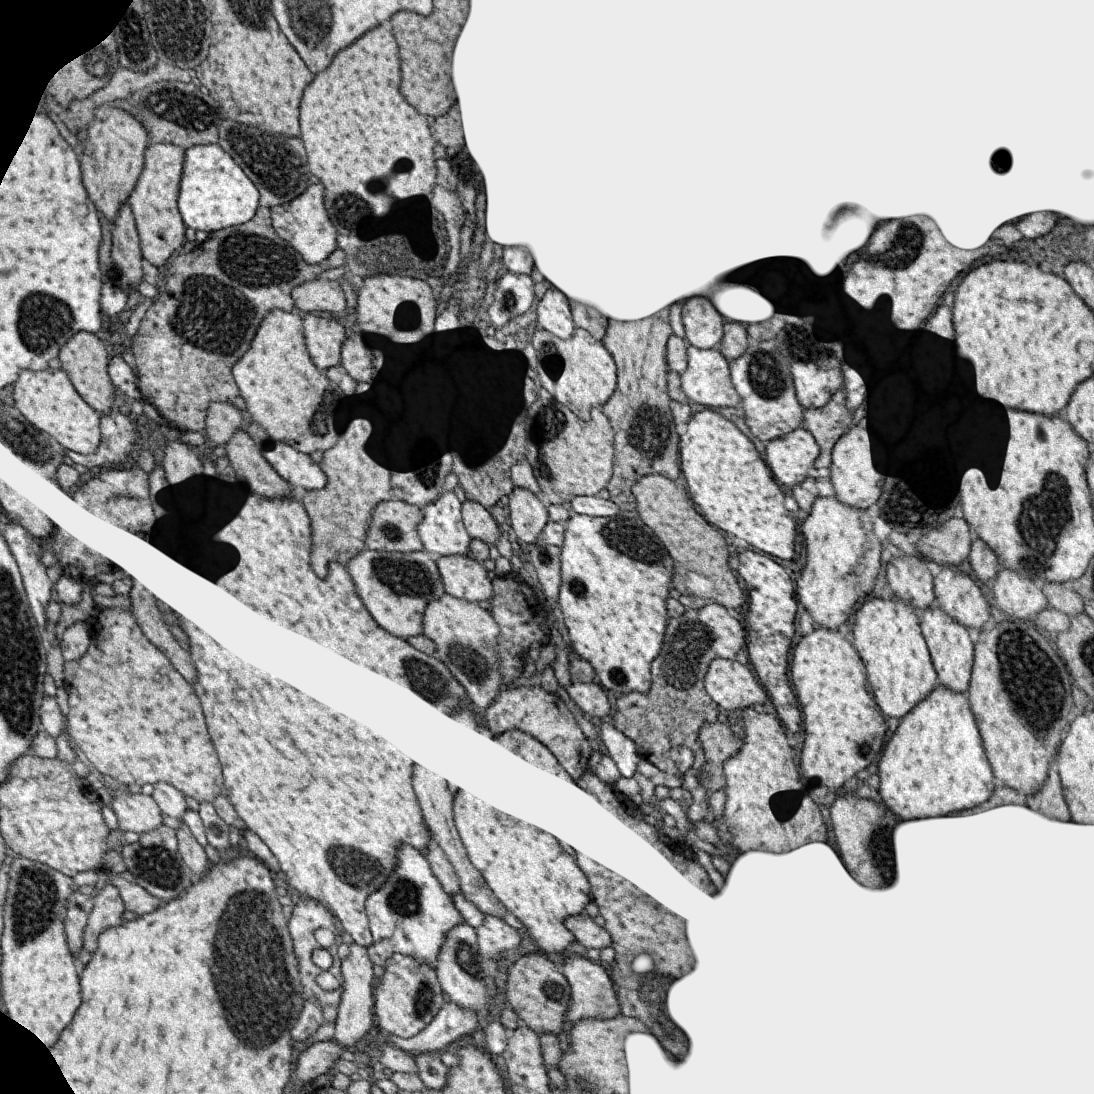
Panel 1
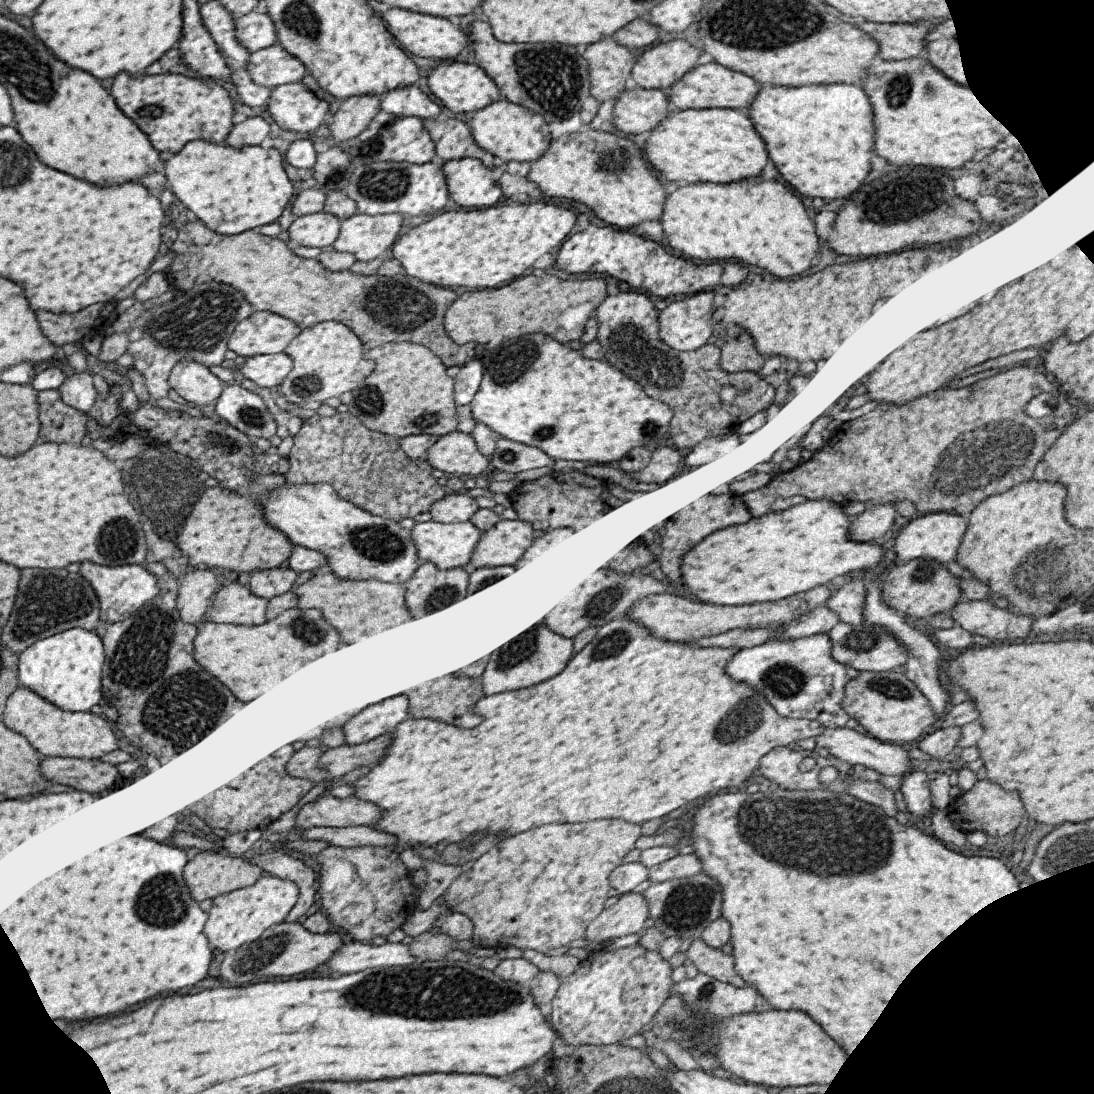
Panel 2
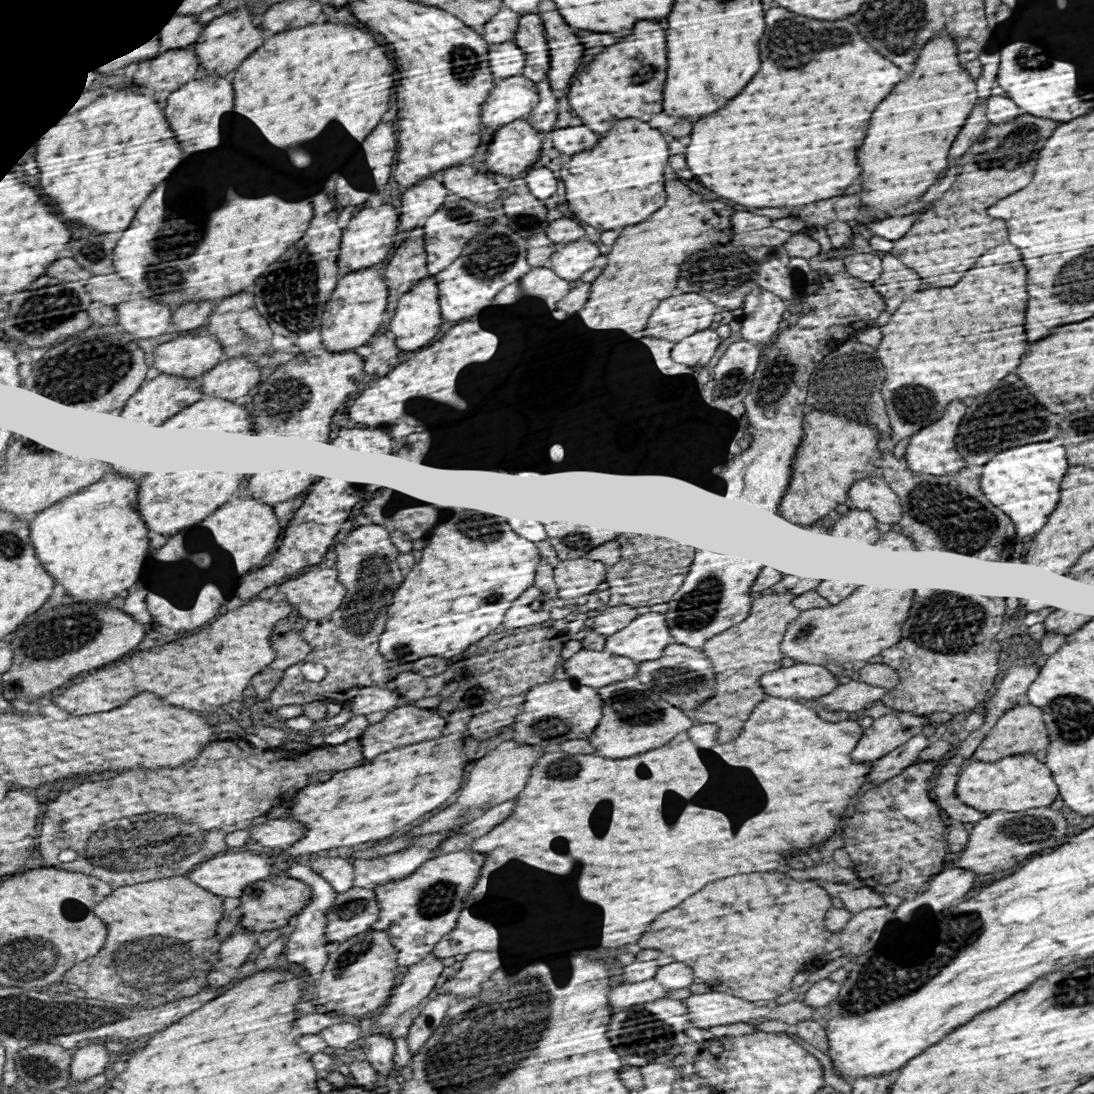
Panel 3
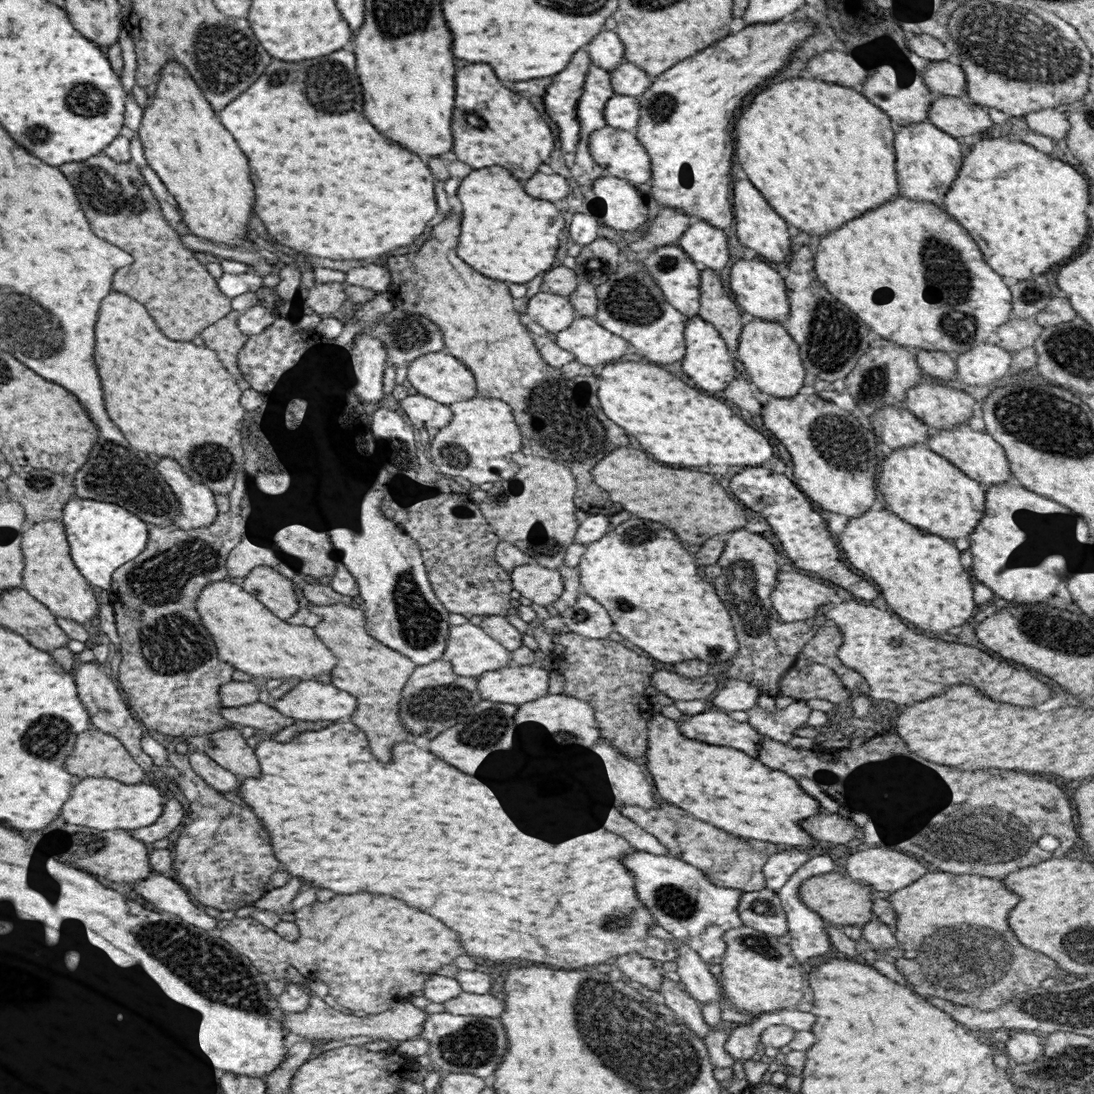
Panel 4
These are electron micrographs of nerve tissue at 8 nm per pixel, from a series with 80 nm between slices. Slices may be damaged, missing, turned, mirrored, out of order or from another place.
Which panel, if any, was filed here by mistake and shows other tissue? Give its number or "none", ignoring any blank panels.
none

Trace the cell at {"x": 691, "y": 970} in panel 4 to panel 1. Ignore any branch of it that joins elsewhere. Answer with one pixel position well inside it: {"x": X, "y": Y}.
{"x": 353, "y": 1022}

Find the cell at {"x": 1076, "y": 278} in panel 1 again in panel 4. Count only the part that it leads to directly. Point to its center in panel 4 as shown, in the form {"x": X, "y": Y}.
{"x": 833, "y": 66}

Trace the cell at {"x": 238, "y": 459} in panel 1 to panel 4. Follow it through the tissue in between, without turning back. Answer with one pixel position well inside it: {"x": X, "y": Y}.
{"x": 263, "y": 716}

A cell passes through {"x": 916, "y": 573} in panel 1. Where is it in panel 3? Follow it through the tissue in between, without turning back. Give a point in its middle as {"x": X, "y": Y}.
{"x": 235, "y": 378}

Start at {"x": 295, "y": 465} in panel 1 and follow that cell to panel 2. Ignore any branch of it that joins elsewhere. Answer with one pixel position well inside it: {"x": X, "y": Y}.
{"x": 382, "y": 717}

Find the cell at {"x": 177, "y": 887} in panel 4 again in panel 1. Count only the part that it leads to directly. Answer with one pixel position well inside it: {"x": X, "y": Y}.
{"x": 37, "y": 587}

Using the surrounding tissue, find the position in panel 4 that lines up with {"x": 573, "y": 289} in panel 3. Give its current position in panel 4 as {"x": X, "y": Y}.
{"x": 550, "y": 345}

